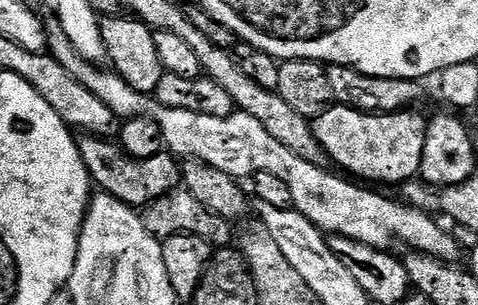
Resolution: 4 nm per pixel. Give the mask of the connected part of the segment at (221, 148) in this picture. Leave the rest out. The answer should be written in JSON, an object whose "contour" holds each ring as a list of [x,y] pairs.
{"contour":[[[50,27],[48,34],[48,51],[80,84],[87,86],[87,90],[91,90],[99,102],[107,102],[107,106],[111,106],[117,116],[128,118],[149,115],[159,130],[163,130],[166,149],[174,156],[201,160],[207,166],[215,166],[215,170],[223,170],[223,174],[234,178],[248,178],[260,172],[277,175],[291,189],[293,208],[326,234],[351,238],[372,248],[386,250],[392,249],[396,240],[402,240],[406,249],[414,252],[426,252],[428,256],[437,256],[446,262],[458,259],[459,245],[456,238],[446,229],[444,232],[433,221],[436,219],[430,213],[410,208],[397,198],[388,200],[372,192],[377,191],[372,187],[362,186],[329,168],[311,166],[311,162],[299,158],[299,154],[291,154],[283,142],[271,138],[259,118],[251,118],[251,114],[236,110],[227,118],[211,118],[191,110],[165,108],[146,93],[131,90],[131,86],[127,86],[127,82],[123,82],[123,78],[116,72],[104,72],[101,66],[83,59],[60,27]]]}

